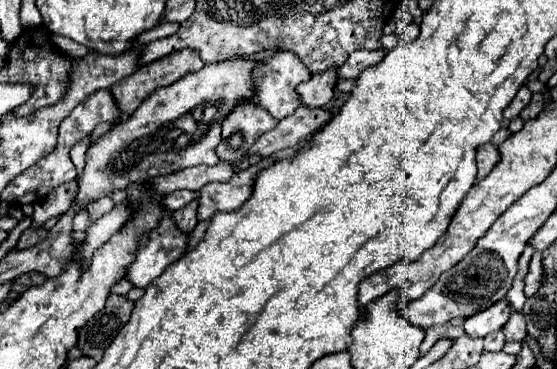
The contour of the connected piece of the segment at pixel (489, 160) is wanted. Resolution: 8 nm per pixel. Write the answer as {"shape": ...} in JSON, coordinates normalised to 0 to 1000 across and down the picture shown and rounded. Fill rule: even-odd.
{"shape":[[[876,385],[876,390],[865,390],[858,401],[858,423],[855,423],[855,439],[858,439],[858,488],[865,488],[894,439],[894,396]]]}

